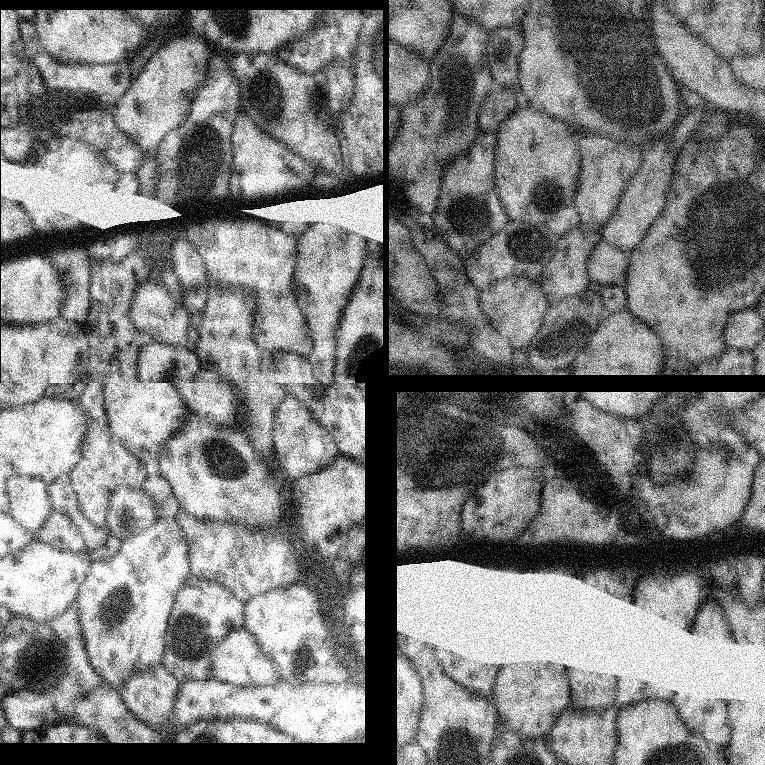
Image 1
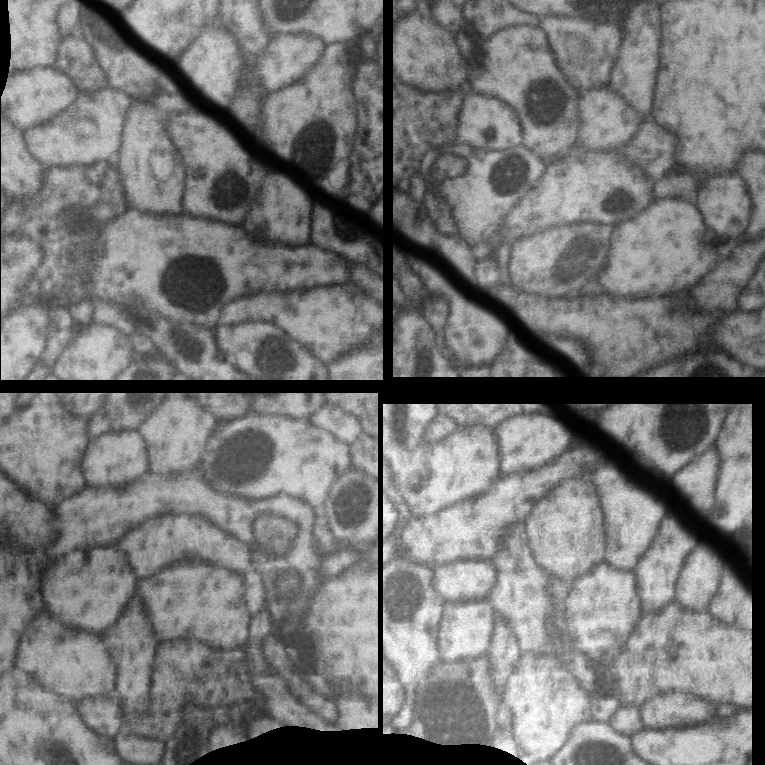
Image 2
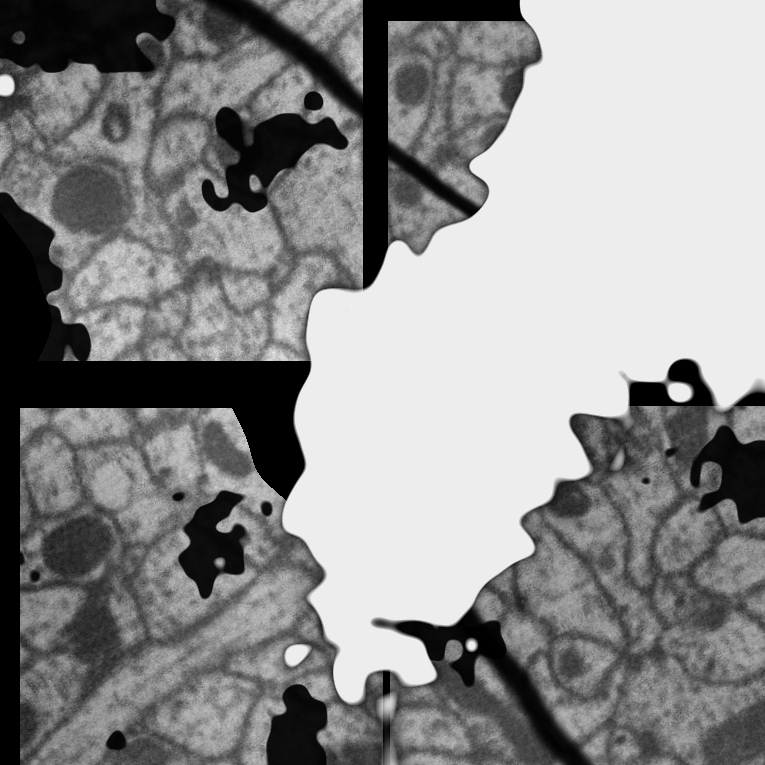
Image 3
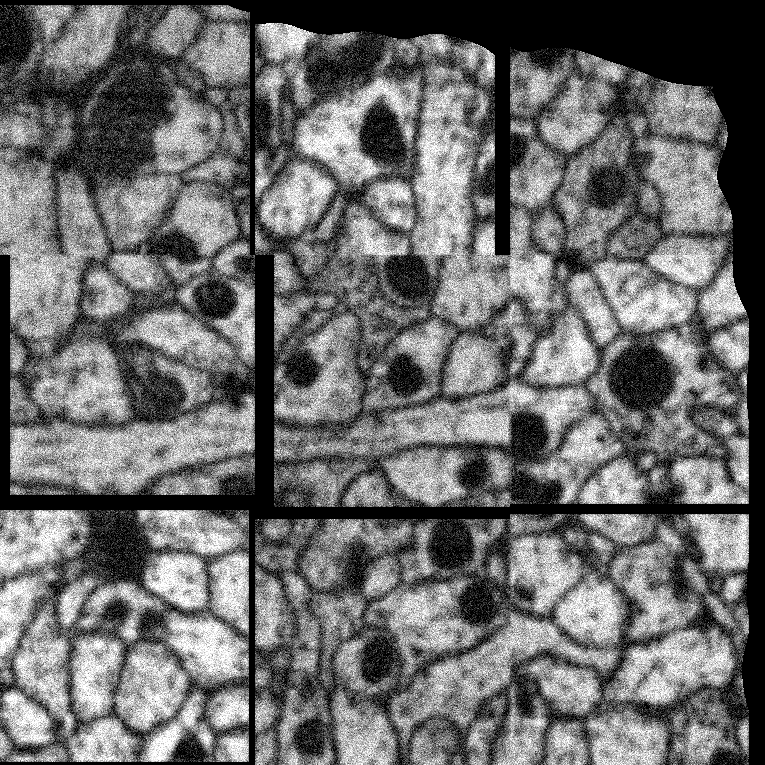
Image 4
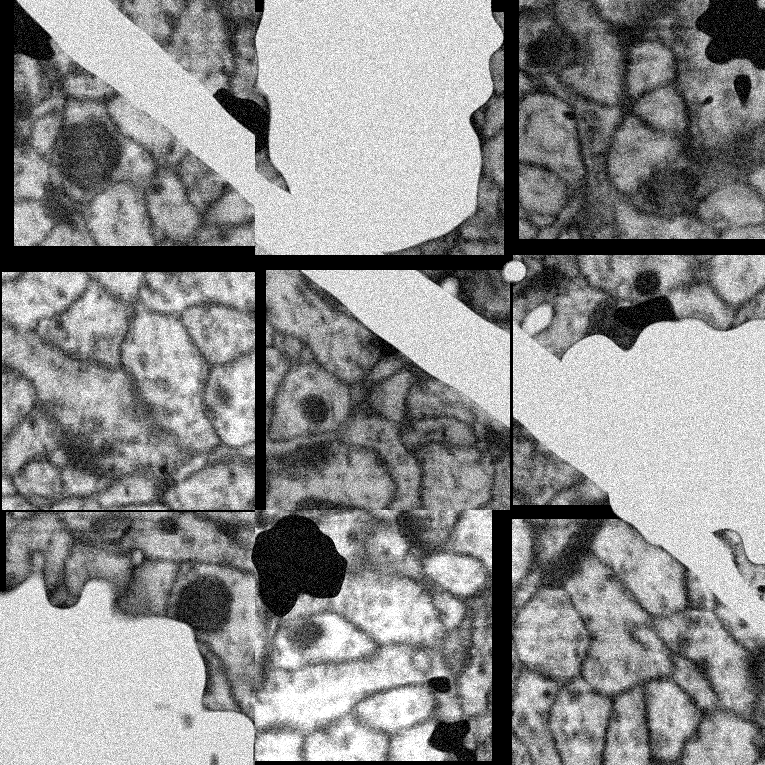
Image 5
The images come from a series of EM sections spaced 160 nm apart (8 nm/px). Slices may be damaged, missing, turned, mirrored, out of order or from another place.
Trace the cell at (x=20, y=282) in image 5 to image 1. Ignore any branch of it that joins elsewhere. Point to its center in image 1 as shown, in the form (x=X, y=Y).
(x=41, y=580)

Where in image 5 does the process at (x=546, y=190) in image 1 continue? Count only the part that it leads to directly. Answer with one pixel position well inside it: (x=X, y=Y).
(x=539, y=130)

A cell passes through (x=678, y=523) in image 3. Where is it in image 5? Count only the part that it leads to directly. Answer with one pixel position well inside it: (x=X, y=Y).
(x=393, y=710)

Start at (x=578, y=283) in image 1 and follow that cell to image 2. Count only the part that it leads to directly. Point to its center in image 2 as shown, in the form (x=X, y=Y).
(x=606, y=122)

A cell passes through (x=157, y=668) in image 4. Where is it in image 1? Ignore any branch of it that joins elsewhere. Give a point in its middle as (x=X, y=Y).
(x=530, y=689)

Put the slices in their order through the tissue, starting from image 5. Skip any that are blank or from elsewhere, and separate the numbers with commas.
5, 2, 4, 3, 1

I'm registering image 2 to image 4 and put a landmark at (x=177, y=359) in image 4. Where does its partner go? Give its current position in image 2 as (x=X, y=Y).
(x=555, y=239)

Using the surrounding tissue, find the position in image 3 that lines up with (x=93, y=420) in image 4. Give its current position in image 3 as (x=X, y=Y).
(x=195, y=695)

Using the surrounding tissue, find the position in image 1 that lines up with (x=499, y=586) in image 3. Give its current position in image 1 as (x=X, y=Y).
(x=274, y=304)

